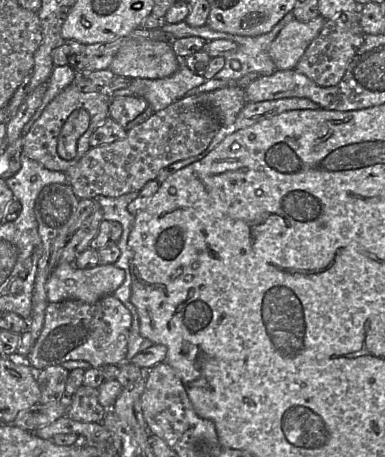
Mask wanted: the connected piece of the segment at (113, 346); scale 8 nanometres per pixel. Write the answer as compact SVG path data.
M113 294L93 303L79 300L49 302L43 328L25 362L35 370L61 365L65 361L86 361L92 367L120 365L126 361L132 317L126 306Z

